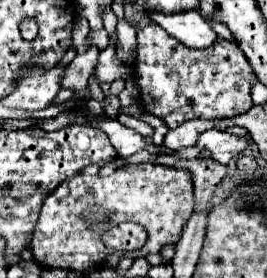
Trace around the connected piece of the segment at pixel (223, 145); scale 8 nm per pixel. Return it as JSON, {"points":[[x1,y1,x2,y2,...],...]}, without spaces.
{"points":[[205,131,197,143,197,147,207,147,213,159,217,159,219,163,229,163,235,155,249,149,249,145,251,145,249,137,237,137,223,131]]}

